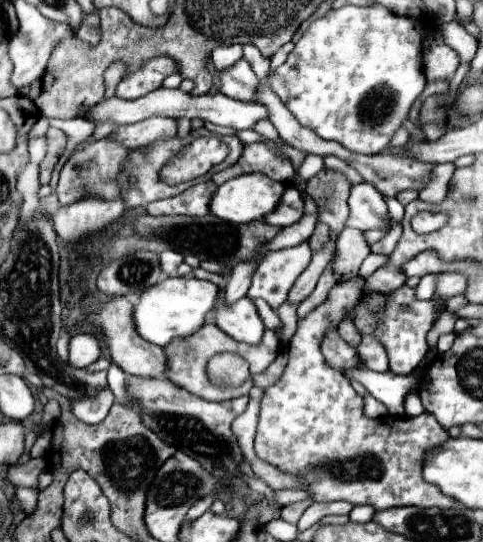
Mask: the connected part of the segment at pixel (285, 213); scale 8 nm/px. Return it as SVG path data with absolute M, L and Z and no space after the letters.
M291 185L287 187L287 193L283 193L279 205L275 207L275 213L271 213L271 217L263 217L263 221L275 227L287 227L297 223L301 217L303 217L303 199L299 191Z

